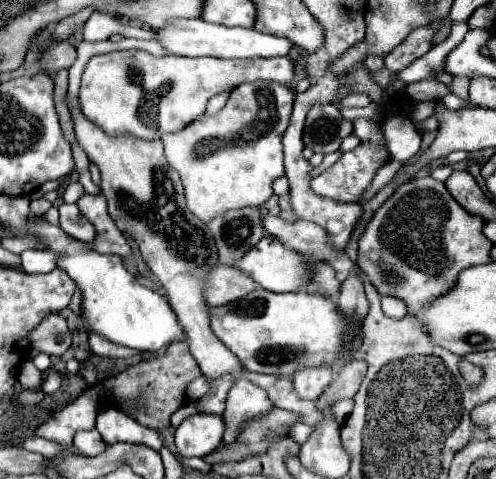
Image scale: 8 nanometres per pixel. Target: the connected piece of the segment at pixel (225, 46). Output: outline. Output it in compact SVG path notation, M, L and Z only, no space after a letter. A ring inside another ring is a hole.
M191 19L191 21L171 21L167 27L157 31L157 39L163 47L167 47L175 55L187 55L187 57L223 57L223 59L253 59L253 57L277 57L287 55L293 49L293 43L285 37L267 35L255 29L243 29L243 27L225 27L207 23L203 19Z

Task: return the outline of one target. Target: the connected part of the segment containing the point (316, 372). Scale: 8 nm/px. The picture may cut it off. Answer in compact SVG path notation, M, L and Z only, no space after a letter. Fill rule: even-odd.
M323 367L323 369L303 369L293 375L293 385L295 391L301 399L315 401L323 389L333 381L333 369Z

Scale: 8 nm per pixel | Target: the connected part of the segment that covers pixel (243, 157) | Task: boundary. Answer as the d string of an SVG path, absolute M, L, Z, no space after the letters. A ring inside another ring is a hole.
M273 81L243 83L231 91L229 101L215 117L201 117L189 123L183 131L161 135L167 163L179 173L183 181L187 207L191 209L191 213L203 219L203 223L209 223L231 209L261 205L273 195L273 187L271 187L273 181L285 173L281 137L289 125L293 99L295 99L295 93L291 89Z

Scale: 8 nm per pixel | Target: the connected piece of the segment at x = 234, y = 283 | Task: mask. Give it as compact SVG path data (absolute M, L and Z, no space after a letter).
M219 263L211 271L211 277L207 277L207 303L211 307L221 307L221 305L243 299L255 287L257 283L247 273Z

